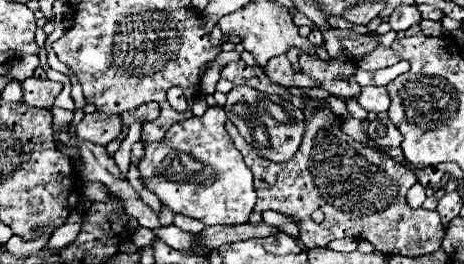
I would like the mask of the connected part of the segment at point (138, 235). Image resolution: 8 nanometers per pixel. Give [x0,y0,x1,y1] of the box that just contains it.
[132,226,154,248]

